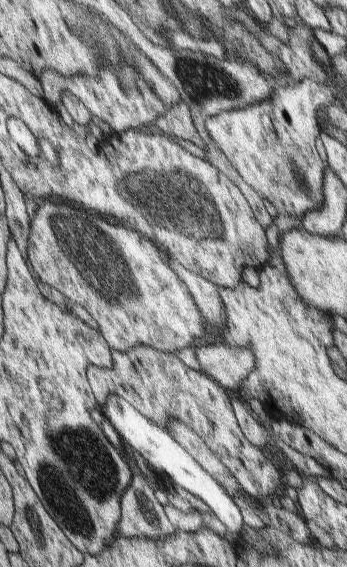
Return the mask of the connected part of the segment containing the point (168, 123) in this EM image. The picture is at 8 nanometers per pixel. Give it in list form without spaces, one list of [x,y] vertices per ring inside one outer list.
[[[184,101],[174,103],[172,107],[155,123],[158,131],[165,135],[176,135],[178,139],[186,139],[194,145],[203,148],[204,141],[200,139],[192,119],[190,108]]]

